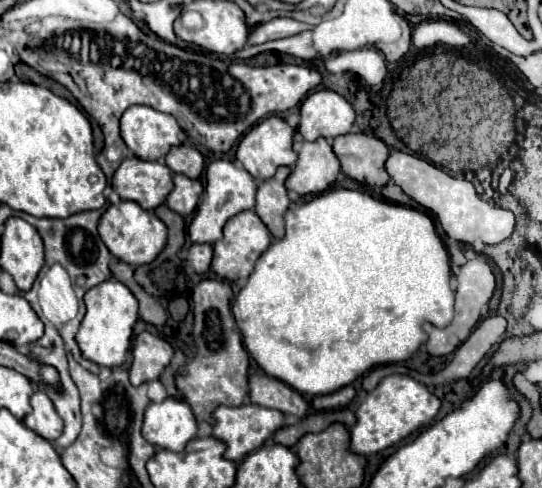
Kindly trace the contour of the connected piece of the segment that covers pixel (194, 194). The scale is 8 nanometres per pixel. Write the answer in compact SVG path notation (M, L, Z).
M175 175L173 183L175 183L175 187L167 197L167 207L179 215L191 215L197 209L197 203L201 199L203 185L195 179L189 179L183 175Z

